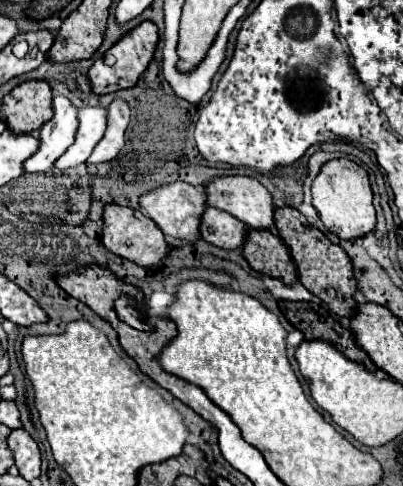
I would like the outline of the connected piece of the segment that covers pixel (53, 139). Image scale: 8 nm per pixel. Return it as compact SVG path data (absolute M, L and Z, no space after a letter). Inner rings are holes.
M57 95L53 99L53 109L55 109L53 119L39 129L41 137L39 151L33 157L29 157L29 161L25 161L27 173L43 173L53 169L55 161L75 141L79 125L77 107L65 95Z

